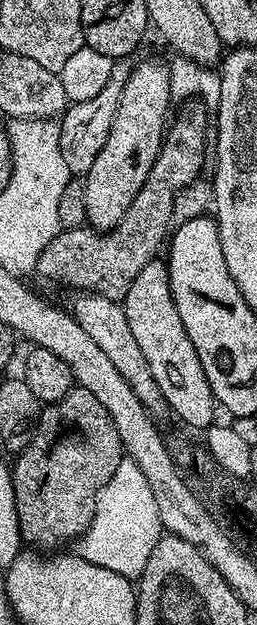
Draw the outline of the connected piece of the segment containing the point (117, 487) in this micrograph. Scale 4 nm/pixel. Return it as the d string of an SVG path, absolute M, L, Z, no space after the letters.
M122 458L118 471L112 473L108 485L100 489L90 527L80 540L80 546L83 547L83 551L80 551L81 558L92 561L93 566L100 565L104 569L112 569L114 575L122 575L123 578L131 581L137 580L141 575L155 543L160 538L156 496L152 493L152 485L148 483L148 477L144 477L144 473L140 473L137 469L138 465L134 459Z

